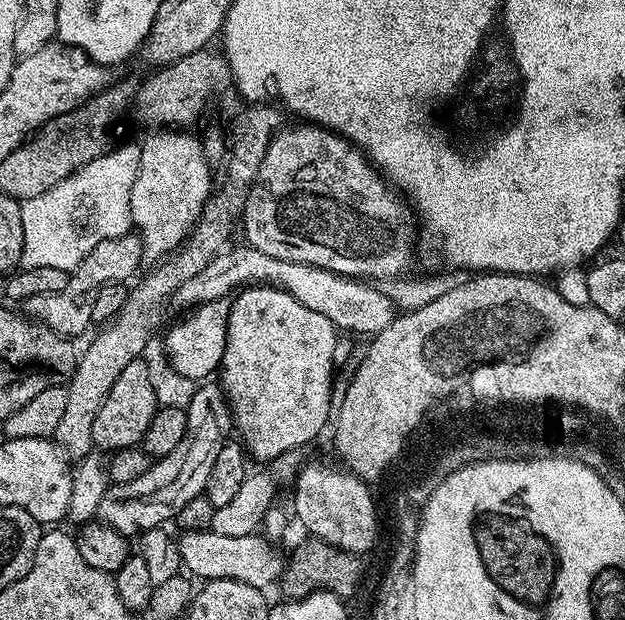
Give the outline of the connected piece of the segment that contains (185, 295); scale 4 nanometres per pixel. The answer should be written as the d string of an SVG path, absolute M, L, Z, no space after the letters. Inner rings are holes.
M243 245L238 251L233 250L229 249L215 256L207 265L207 269L203 269L203 273L195 273L191 281L185 281L183 285L179 285L179 289L175 289L175 293L171 296L171 304L173 303L178 313L196 308L203 303L224 299L234 289L241 289L254 283L272 284L280 287L282 291L291 293L291 297L295 297L299 305L307 305L307 309L315 309L315 313L323 313L333 322L334 327L342 332L354 331L357 335L372 337L378 331L387 329L395 318L393 303L381 292L380 286L370 285L356 277L337 275L333 271L315 265L275 262L271 257L267 257L267 253L256 251L250 245ZM268 267L273 267L273 272L265 271Z

